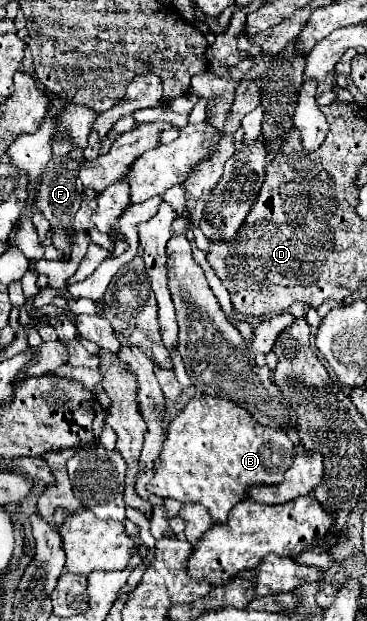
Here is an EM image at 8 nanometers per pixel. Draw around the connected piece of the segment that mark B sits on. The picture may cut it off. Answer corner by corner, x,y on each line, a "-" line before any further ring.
207,394
203,398
191,398
189,404
169,424
163,450
155,460
155,476
147,484
147,490
161,498
175,498
179,502
203,504
209,510
213,522
225,522
229,510
239,500
243,500
249,484
283,482
285,470
293,464
291,448
293,442
285,432
277,432
269,426
259,424
247,410
243,410
235,402

